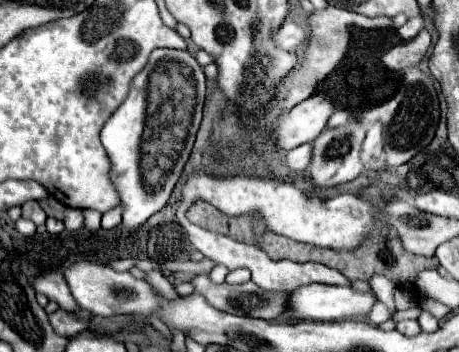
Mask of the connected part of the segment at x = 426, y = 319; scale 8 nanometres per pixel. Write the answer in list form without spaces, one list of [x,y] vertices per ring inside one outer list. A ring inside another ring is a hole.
[[[421,311],[421,315],[419,315],[417,321],[419,321],[419,325],[421,325],[423,331],[435,331],[439,327],[439,321],[429,311]]]

